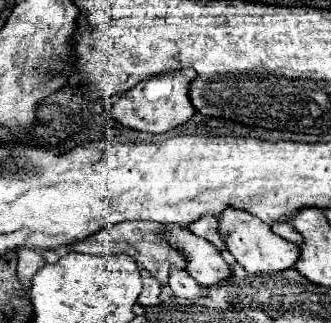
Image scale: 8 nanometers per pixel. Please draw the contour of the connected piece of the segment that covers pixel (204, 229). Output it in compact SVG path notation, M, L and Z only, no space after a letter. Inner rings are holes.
M201 216L201 220L195 220L193 224L189 224L189 230L201 238L205 238L207 242L211 242L217 250L225 248L221 236L217 234L217 218L215 216Z

